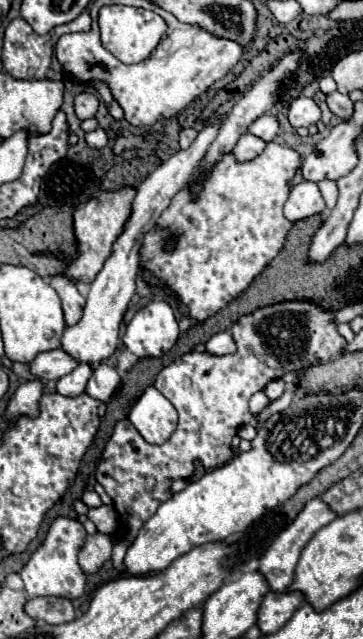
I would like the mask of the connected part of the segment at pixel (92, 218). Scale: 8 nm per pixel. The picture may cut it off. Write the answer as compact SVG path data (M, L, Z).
M122 187L118 191L102 191L90 199L84 207L74 211L74 235L76 235L76 253L78 257L66 267L66 273L74 281L92 283L92 279L102 269L108 255L112 255L112 245L124 231L124 223L132 213L132 199L136 195L134 187Z

